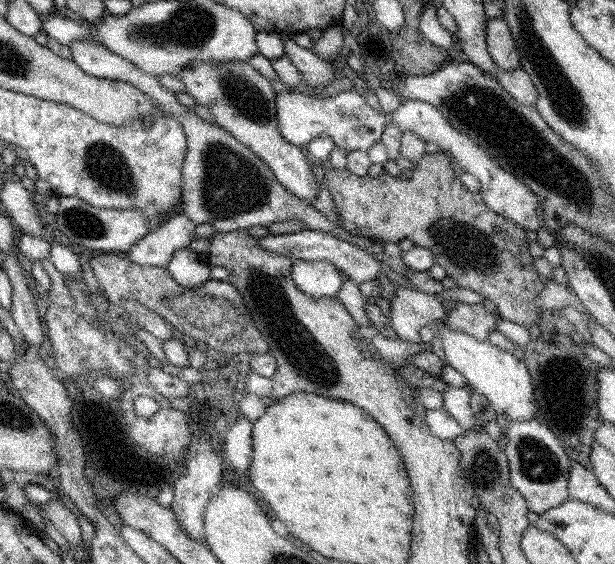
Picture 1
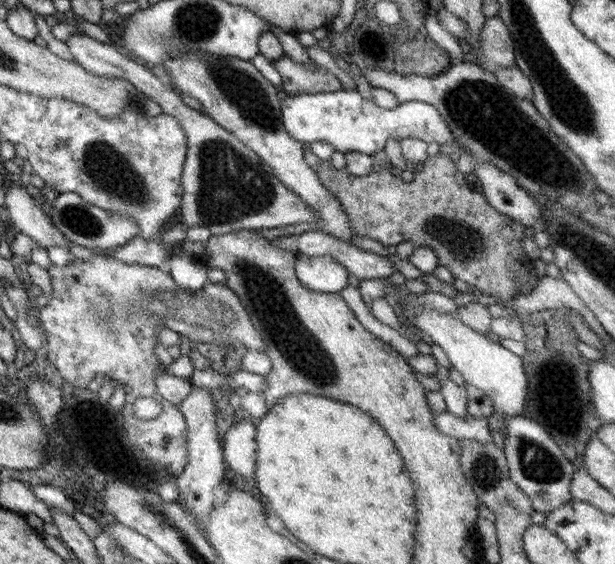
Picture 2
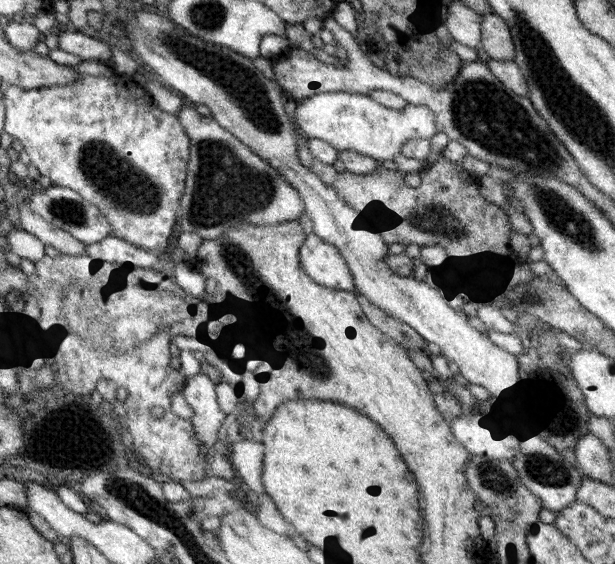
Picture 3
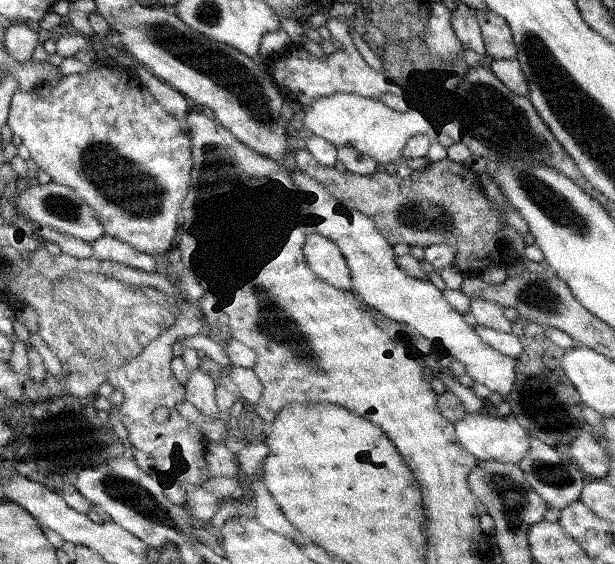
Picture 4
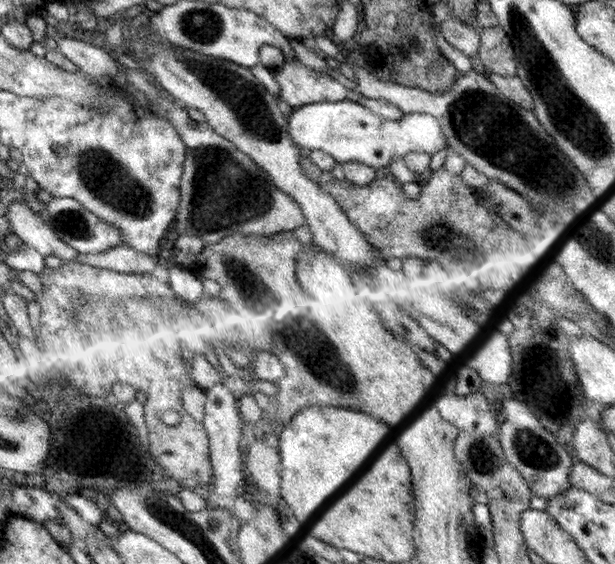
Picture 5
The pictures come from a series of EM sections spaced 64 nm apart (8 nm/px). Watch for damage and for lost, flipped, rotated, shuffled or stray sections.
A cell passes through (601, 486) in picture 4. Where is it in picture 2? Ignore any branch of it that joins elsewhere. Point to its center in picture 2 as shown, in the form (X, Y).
(583, 489)

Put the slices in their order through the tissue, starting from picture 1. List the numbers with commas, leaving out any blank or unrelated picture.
1, 2, 5, 3, 4

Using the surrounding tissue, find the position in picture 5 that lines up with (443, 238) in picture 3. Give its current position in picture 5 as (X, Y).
(448, 253)

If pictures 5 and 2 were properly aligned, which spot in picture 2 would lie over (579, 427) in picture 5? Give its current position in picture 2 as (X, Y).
(586, 443)

